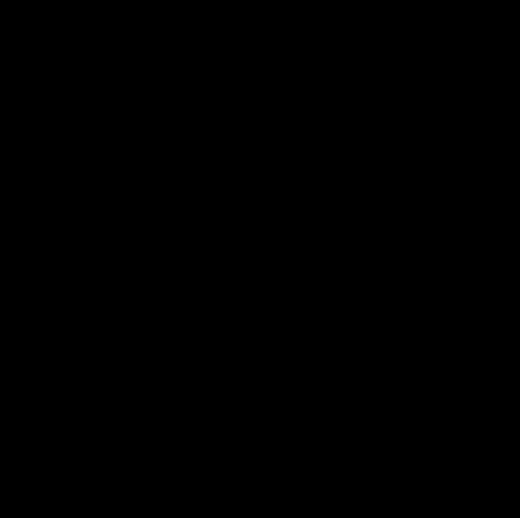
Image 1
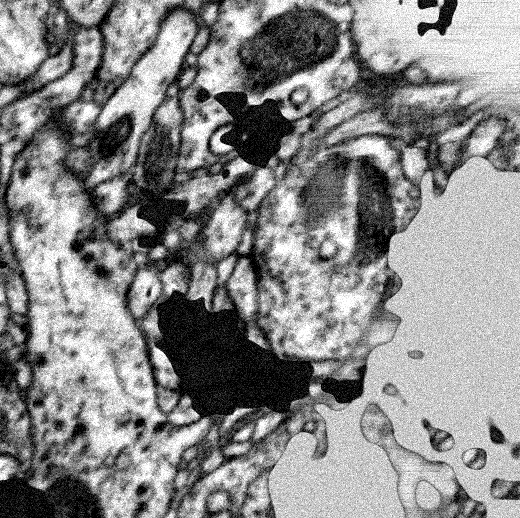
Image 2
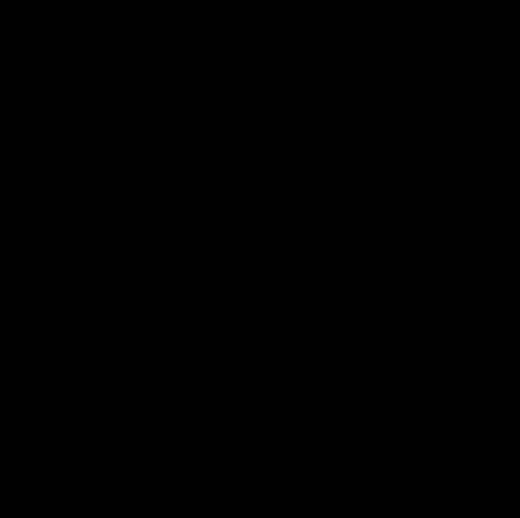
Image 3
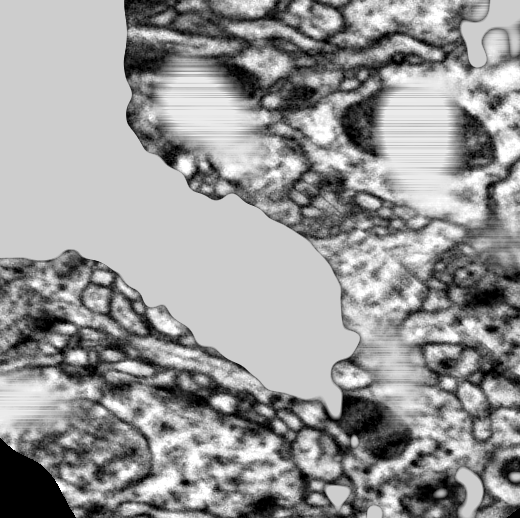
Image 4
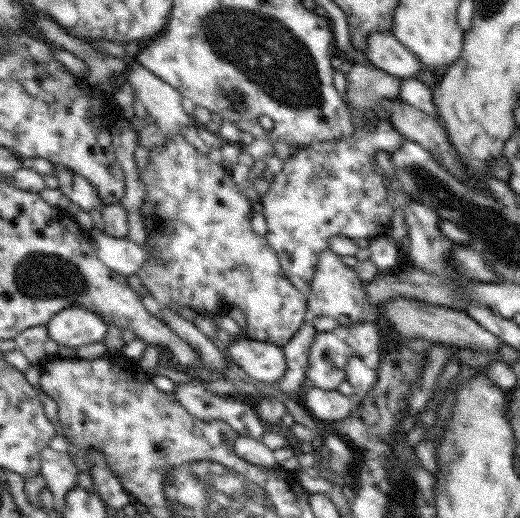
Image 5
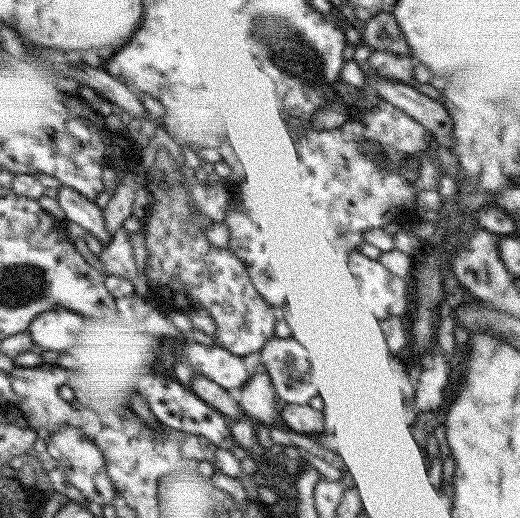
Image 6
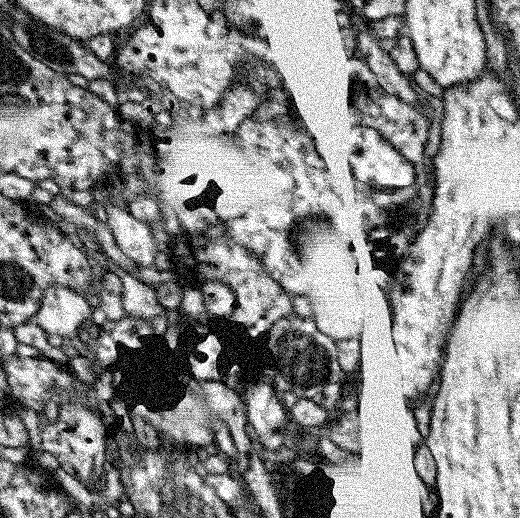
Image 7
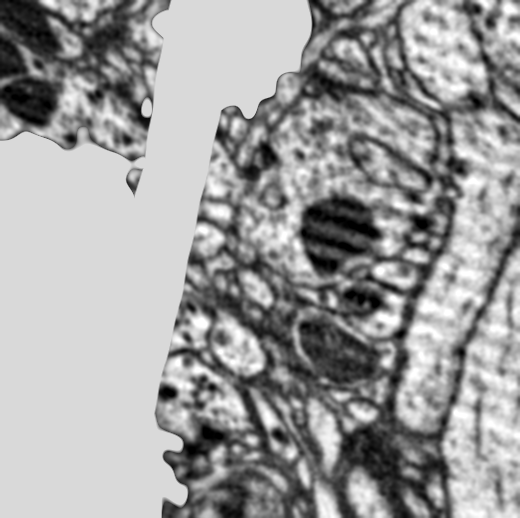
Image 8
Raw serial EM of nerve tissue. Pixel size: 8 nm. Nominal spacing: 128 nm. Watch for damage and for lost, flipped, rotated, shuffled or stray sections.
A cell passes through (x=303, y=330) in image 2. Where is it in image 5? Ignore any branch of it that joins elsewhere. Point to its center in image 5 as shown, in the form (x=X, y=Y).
(x=206, y=255)

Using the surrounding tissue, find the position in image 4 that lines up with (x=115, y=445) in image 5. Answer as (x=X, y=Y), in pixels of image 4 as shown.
(x=207, y=488)

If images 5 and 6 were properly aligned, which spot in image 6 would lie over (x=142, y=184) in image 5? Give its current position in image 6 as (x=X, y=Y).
(x=122, y=194)

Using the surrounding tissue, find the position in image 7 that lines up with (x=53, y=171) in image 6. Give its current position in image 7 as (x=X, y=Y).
(x=39, y=173)

